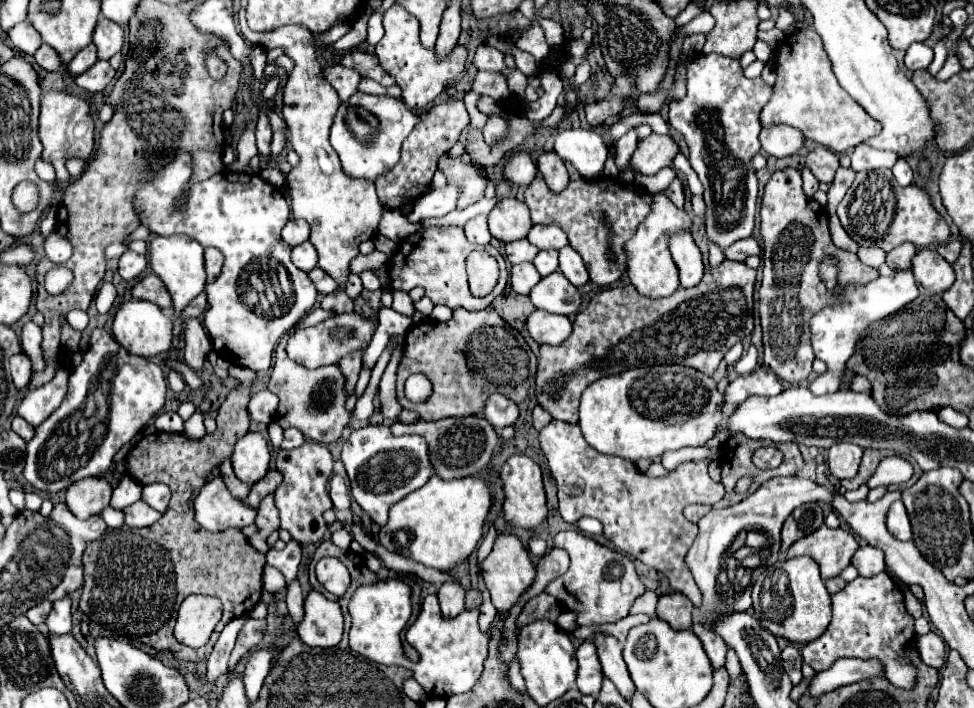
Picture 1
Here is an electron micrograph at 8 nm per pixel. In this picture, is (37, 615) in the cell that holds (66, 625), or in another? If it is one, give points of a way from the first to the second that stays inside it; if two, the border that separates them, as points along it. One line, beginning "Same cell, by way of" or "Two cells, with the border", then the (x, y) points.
Two cells, with the border (45, 628), (47, 625), (49, 613), (52, 611), (53, 603)

